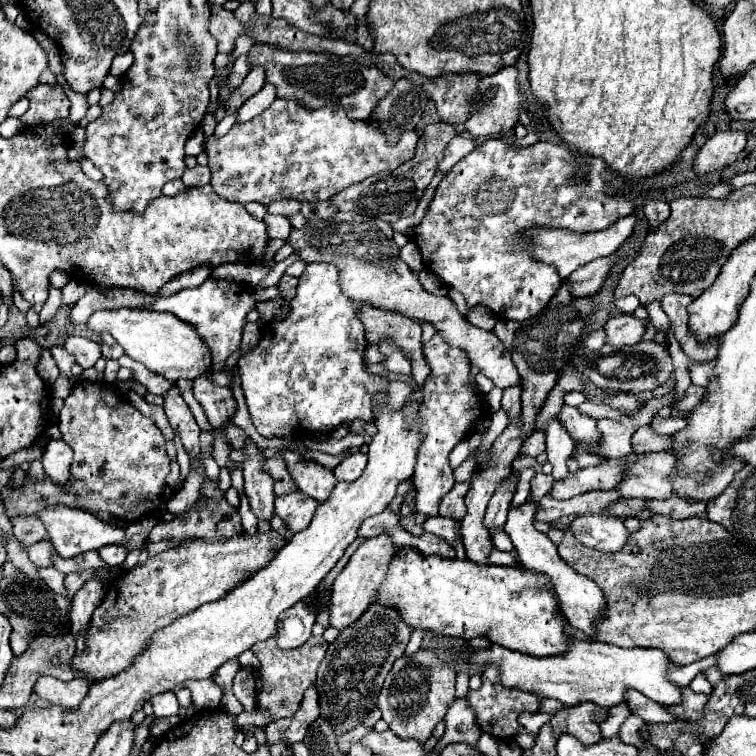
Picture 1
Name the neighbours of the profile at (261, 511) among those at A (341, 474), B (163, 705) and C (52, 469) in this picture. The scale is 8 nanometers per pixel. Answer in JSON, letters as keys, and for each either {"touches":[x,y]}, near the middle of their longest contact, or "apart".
{"A":"apart","B":"apart","C":"apart"}

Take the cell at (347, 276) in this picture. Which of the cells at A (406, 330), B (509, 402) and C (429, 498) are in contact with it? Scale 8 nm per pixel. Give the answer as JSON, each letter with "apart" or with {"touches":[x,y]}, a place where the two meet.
{"A":{"touches":[392,312]},"B":{"touches":[511,387]},"C":{"touches":[455,346]}}

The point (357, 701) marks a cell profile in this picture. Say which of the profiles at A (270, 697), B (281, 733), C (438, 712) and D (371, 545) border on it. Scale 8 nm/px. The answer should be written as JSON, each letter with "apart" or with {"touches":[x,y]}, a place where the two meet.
{"A":{"touches":[320,664]},"B":{"touches":[318,699]},"C":{"touches":[385,679]},"D":{"touches":[357,620]}}

